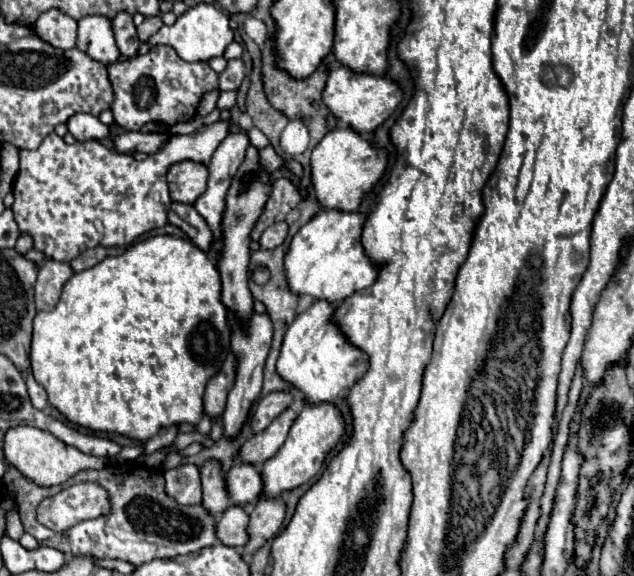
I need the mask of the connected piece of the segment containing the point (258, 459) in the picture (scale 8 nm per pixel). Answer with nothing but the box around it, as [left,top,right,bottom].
[238,410,296,468]

